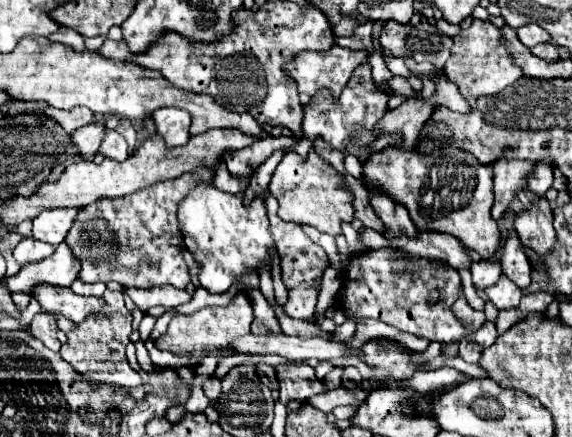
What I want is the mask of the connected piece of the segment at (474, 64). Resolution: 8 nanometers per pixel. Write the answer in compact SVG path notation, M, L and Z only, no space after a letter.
M475 19L469 29L463 29L459 35L453 37L451 57L445 63L445 75L459 87L465 99L479 99L483 95L495 95L497 91L513 85L519 77L523 77L523 71L513 63L513 57L509 55L507 45L501 37L501 29L495 27L491 21Z

